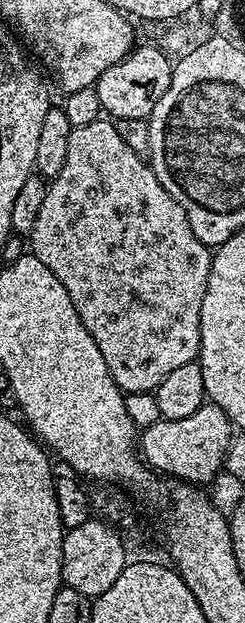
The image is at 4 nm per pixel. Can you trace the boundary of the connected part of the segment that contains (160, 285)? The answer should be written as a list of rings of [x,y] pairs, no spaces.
[[[98,120],[91,124],[74,126],[71,132],[71,140],[67,147],[67,161],[63,164],[63,169],[59,171],[59,176],[55,176],[48,183],[45,195],[43,196],[43,205],[39,208],[39,220],[35,220],[33,230],[27,236],[27,242],[30,242],[31,253],[67,288],[71,296],[71,304],[75,304],[75,312],[79,312],[79,320],[83,320],[83,328],[91,332],[95,344],[99,344],[99,352],[103,352],[103,360],[107,360],[107,368],[115,380],[115,384],[125,394],[134,394],[135,392],[153,392],[156,391],[163,380],[167,380],[170,372],[175,372],[175,368],[180,368],[182,364],[194,361],[201,353],[201,309],[203,308],[203,296],[207,292],[207,280],[209,279],[209,269],[213,263],[210,247],[202,244],[199,236],[191,232],[191,220],[187,220],[187,212],[159,184],[152,166],[142,155],[131,152],[127,148],[127,140],[119,136],[116,125],[109,120]]]

